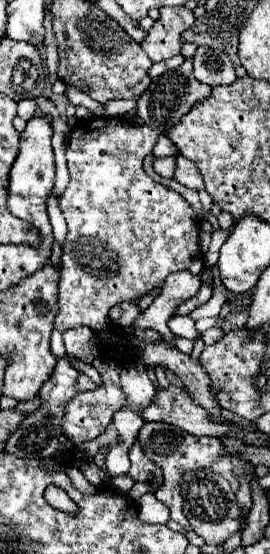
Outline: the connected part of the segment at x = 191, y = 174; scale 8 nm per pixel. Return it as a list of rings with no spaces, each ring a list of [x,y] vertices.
[[[176,156],[176,170],[174,170],[174,178],[184,184],[186,188],[192,188],[192,190],[202,190],[204,188],[204,180],[202,180],[202,174],[196,166],[196,162],[192,162],[190,158],[184,158],[184,156]]]

